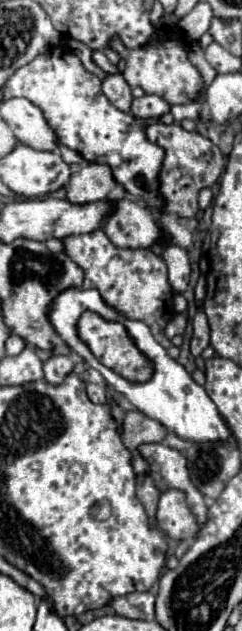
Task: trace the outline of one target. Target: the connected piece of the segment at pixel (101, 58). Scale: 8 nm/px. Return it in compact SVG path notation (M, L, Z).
M94 51L93 60L99 68L107 73L114 74L118 72L117 66L108 62L107 57L102 52L99 53L99 51Z

